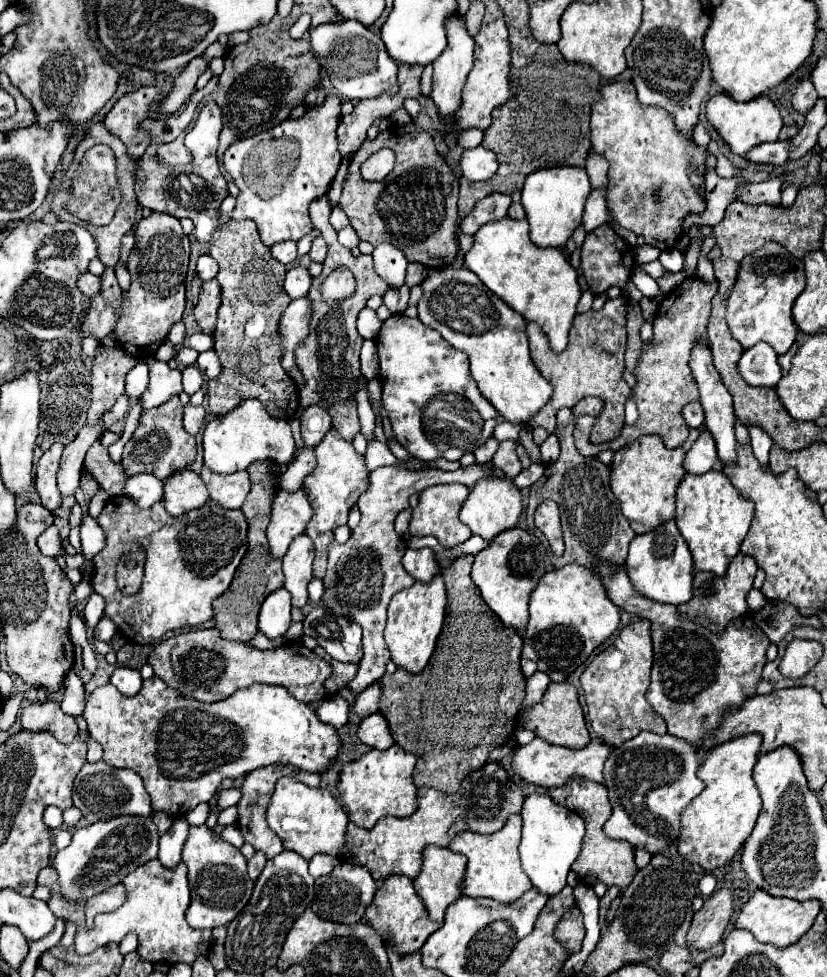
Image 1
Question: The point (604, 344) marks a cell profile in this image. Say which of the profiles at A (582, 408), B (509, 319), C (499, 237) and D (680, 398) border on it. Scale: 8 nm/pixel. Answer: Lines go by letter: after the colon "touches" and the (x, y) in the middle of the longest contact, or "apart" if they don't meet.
A: touches (594, 397)
B: touches (538, 371)
C: touches (548, 338)
D: touches (603, 441)

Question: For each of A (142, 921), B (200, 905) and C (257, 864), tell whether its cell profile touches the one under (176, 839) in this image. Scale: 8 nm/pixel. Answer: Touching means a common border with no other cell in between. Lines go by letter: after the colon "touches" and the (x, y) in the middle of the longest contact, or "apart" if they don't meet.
A: touches (166, 867)
B: touches (184, 843)
C: apart

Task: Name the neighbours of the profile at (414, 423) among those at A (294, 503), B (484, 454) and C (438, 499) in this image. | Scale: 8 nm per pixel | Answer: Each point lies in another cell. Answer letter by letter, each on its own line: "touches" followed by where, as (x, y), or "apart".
A: apart
B: touches (482, 444)
C: apart

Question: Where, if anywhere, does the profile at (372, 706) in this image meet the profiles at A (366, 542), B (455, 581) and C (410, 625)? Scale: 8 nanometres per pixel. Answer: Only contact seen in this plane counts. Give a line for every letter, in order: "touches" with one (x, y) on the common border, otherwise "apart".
A: touches (368, 685)
B: touches (380, 696)
C: apart

